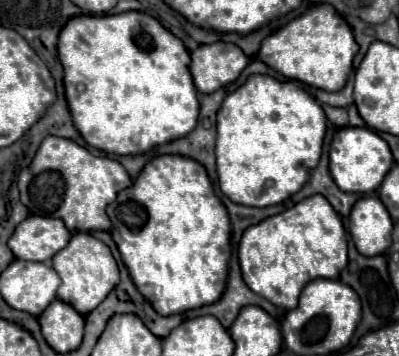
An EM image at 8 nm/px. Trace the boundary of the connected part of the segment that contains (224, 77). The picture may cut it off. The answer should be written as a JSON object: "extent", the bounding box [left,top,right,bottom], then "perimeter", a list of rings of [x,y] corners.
{"extent":[190,42,248,94],"perimeter":[[[226,42],[202,44],[190,54],[190,74],[200,92],[210,94],[238,78],[248,64],[248,56],[236,46]]]}

